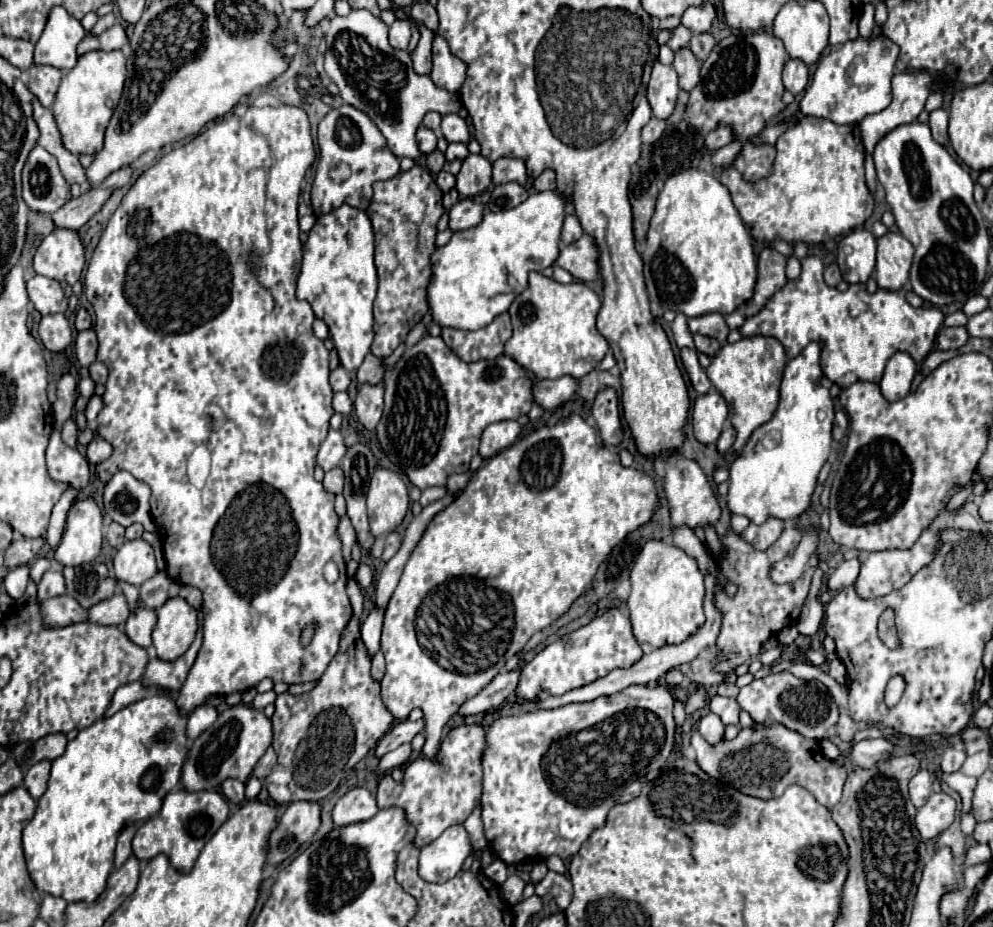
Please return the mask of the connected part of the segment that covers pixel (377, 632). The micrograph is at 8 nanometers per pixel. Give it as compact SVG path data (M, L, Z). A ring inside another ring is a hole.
M373 607L371 613L367 615L367 619L361 623L361 639L369 651L369 655L373 655L373 651L379 651L379 639L381 639L381 627L383 627L383 609Z

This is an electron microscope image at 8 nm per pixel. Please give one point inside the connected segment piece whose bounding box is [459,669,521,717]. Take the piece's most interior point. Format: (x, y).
(505, 684)

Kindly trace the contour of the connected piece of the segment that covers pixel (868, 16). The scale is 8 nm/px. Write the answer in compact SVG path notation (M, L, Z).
M865 3L865 11L859 19L859 31L863 31L863 37L871 37L873 33L873 11L875 7L871 3Z

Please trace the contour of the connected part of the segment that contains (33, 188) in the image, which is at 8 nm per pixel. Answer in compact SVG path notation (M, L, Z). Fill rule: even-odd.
M41 145L33 147L23 167L23 199L33 211L45 213L55 213L71 199L57 159Z

